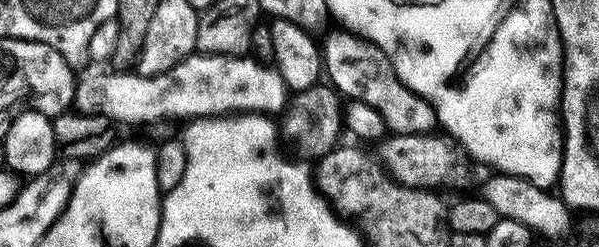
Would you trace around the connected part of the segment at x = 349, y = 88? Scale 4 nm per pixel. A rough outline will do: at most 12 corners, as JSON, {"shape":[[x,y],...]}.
{"shape":[[347,30],[322,42],[341,97],[378,110],[398,136],[427,136],[435,110],[392,63]]}

